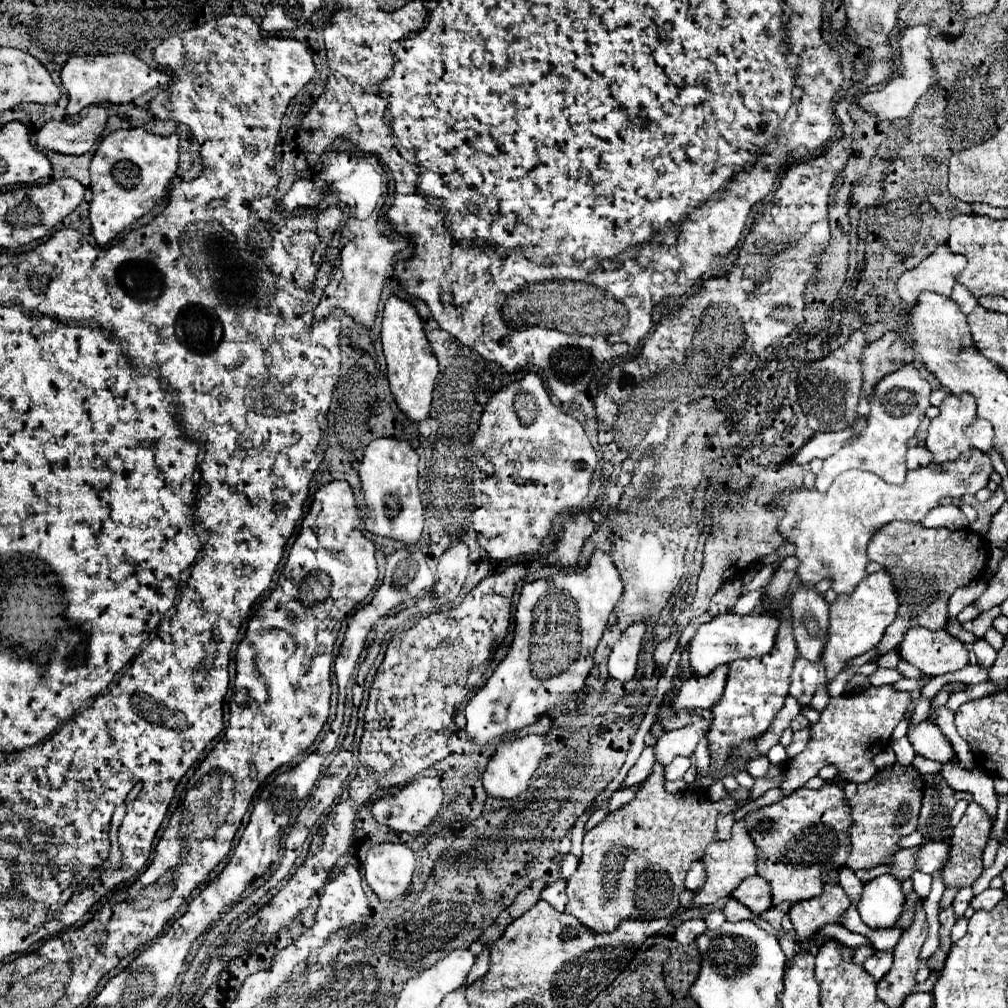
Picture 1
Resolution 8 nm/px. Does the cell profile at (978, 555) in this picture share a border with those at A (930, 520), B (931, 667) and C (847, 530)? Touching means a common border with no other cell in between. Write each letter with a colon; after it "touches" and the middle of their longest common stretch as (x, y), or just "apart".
A: touches (942, 527)
B: touches (919, 626)
C: touches (882, 526)

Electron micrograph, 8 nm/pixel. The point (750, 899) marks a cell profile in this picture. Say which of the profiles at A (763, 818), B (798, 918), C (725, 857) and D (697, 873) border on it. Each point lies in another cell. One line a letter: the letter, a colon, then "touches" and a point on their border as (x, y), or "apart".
A: touches (770, 886)
B: apart
C: touches (741, 882)
D: apart

